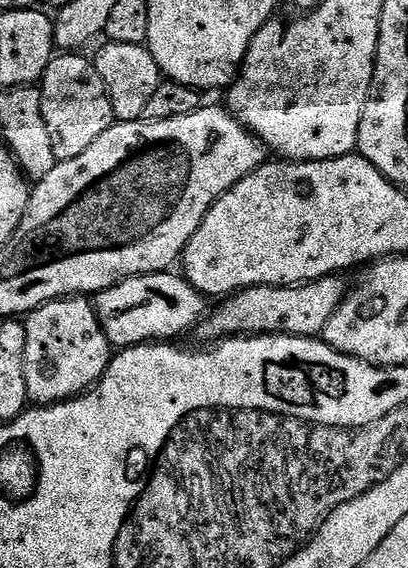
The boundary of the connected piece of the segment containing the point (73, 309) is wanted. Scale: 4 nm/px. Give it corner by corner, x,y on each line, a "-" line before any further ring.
68,297
66,299
55,299
52,303
46,303
32,311
25,319
25,386
29,389
29,400
35,405
50,405
52,403
63,403
67,399
75,399
78,395
86,395
102,379
107,372
108,365
113,358
111,342
105,337
103,326
99,320
99,313
96,304
87,297

